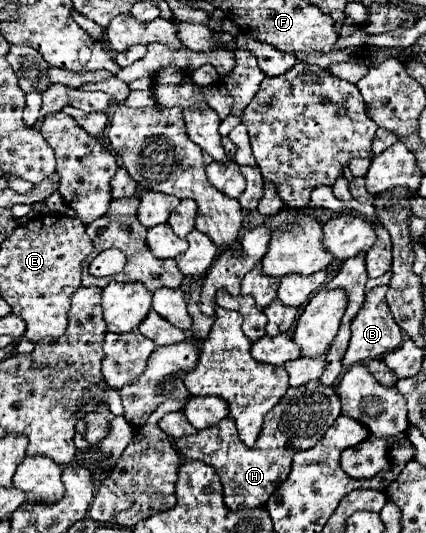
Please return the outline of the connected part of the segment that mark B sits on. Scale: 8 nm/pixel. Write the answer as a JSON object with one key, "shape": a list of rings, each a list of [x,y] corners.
{"shape":[[[376,286],[374,290],[370,290],[366,294],[364,306],[360,308],[360,312],[356,314],[356,318],[352,320],[352,338],[350,338],[350,346],[344,354],[342,364],[346,368],[350,368],[356,362],[368,362],[368,360],[378,360],[384,354],[396,350],[402,344],[402,330],[400,326],[394,322],[390,308],[386,304],[386,286]]]}

